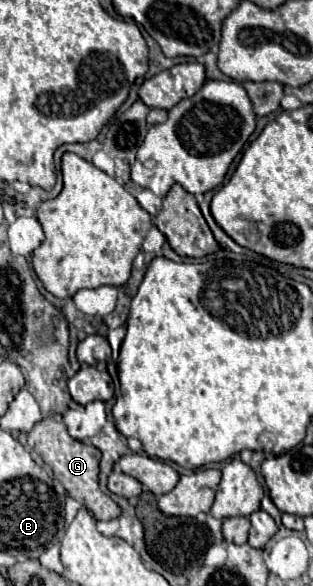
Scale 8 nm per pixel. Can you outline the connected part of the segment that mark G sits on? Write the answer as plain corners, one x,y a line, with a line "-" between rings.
50,415
44,417
34,429
32,429
32,437
34,437
34,447
38,449
42,461
54,469
54,477
64,485
64,489
68,491
70,497
74,497
76,501
80,501
98,521
106,521
106,519
114,519
120,517
120,507
118,503
114,503
108,495
104,495
98,487
98,463
100,463
100,451
92,445
84,445
76,439
72,439
66,431
66,425
62,421
62,415

